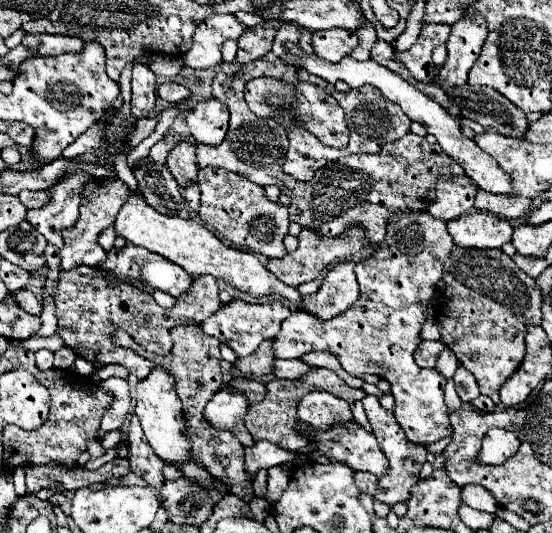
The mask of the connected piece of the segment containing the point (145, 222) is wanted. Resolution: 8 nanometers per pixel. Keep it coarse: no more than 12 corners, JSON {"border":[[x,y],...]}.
{"border":[[130,194],[114,226],[136,246],[252,298],[300,292],[252,252]]}

